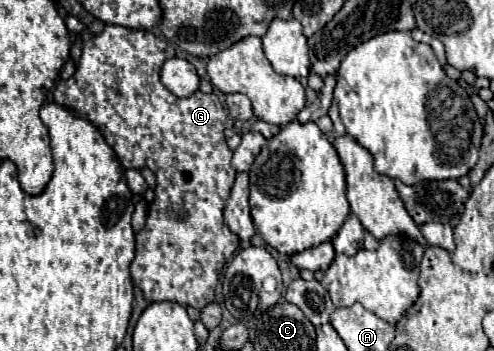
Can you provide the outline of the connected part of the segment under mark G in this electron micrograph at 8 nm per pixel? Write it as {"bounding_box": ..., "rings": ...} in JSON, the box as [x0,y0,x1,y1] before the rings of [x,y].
{"bounding_box":[53,25,239,309],"rings":[[[107,25],[99,35],[85,29],[79,37],[81,57],[75,65],[75,73],[67,81],[55,85],[53,99],[71,107],[79,117],[93,121],[103,131],[103,137],[125,169],[147,167],[157,179],[155,201],[149,207],[147,225],[137,233],[131,277],[149,301],[175,301],[185,307],[203,309],[215,297],[223,265],[239,247],[239,237],[223,221],[223,207],[237,175],[231,167],[233,151],[227,147],[223,135],[227,113],[215,93],[195,91],[189,97],[177,97],[159,83],[159,67],[163,59],[173,57],[175,51],[165,39],[159,39],[151,31],[127,31],[125,27]]]}

